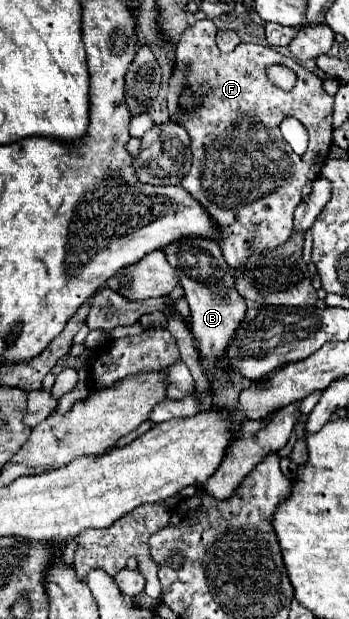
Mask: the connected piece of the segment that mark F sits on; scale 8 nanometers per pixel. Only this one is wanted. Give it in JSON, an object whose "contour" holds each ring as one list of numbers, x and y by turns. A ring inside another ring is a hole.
{"contour":[[209,18,197,20,193,26,187,26,179,44,177,44,177,58,175,68,171,74,171,86,167,92,167,106,173,120,177,120,191,136,191,152,193,164,189,174,183,178,181,186,197,198,203,208,211,214,221,230,221,250,227,264,233,270,239,270,247,260,249,254,265,254,267,250,275,250,281,246,293,232,293,210,301,202,301,190,305,184,319,178,323,162,329,158,329,150,333,144,333,98,323,90,323,82,317,74,299,66,293,58,277,52,273,46,261,44,239,44,233,52,225,54,217,50,215,44,217,24],[269,64,289,64,289,68,297,74,297,84,293,90,283,92,273,86,265,78,265,68],[187,84,193,92,203,96,203,104,193,110,193,114,183,114,177,110,177,94,181,86],[293,116,305,124,309,132,309,150,303,156,297,156,289,144,283,140,279,132,279,124,283,118]]}

